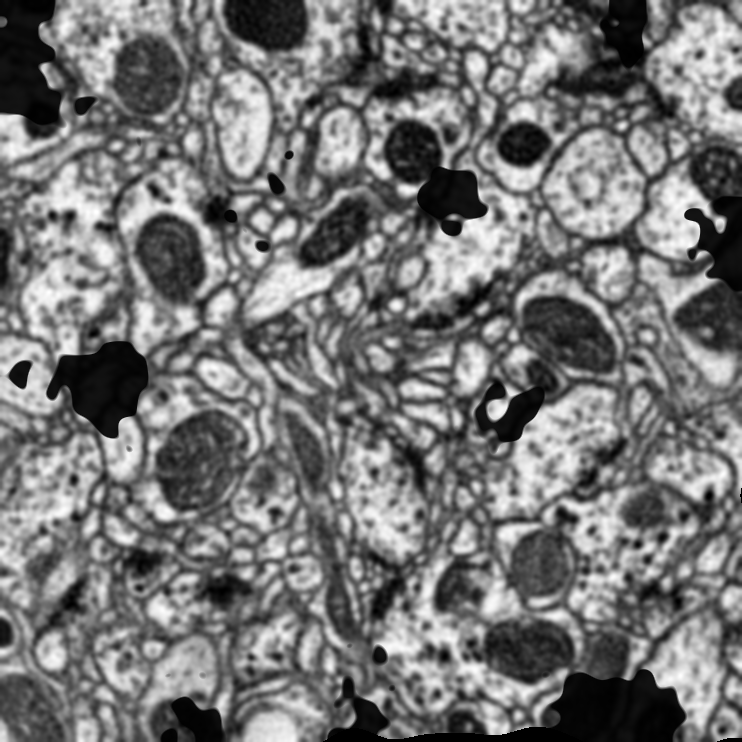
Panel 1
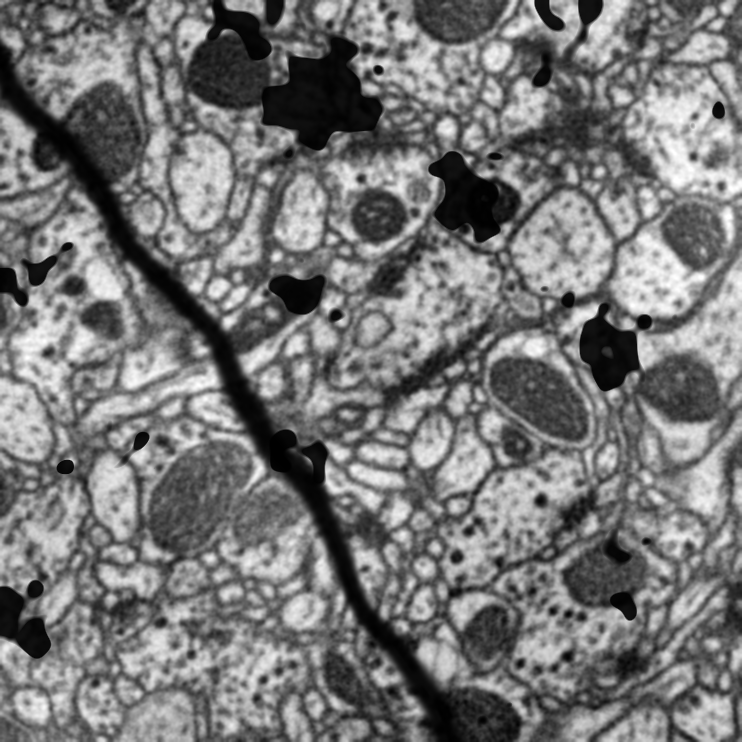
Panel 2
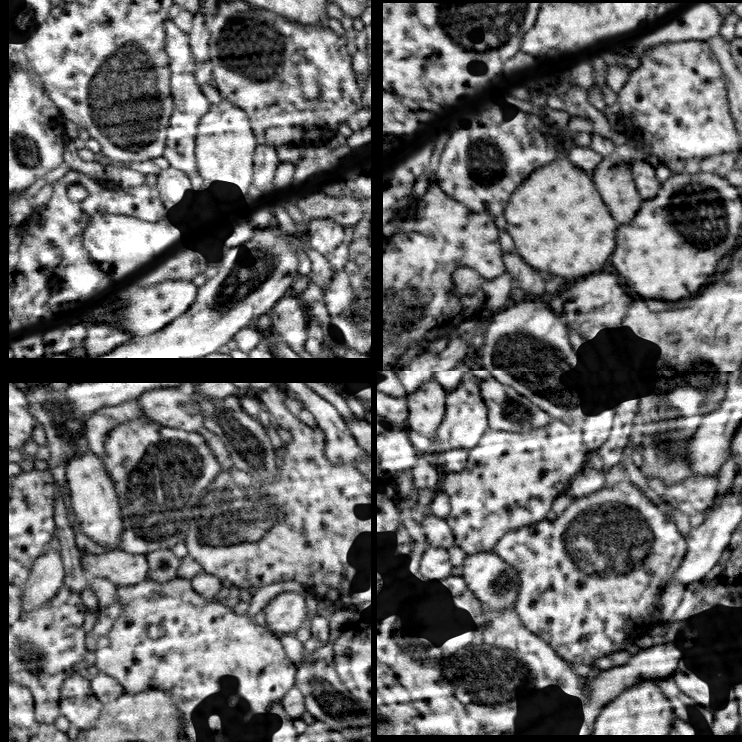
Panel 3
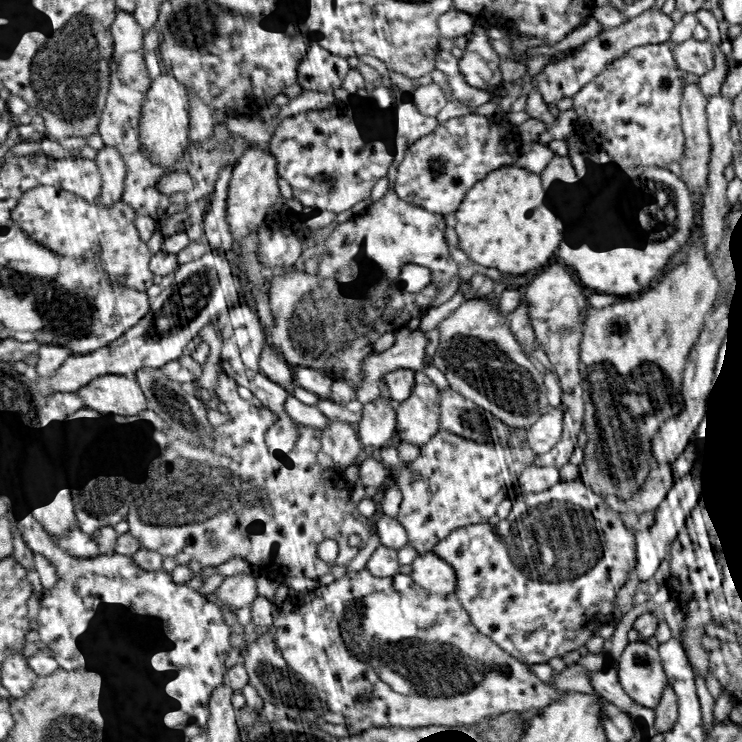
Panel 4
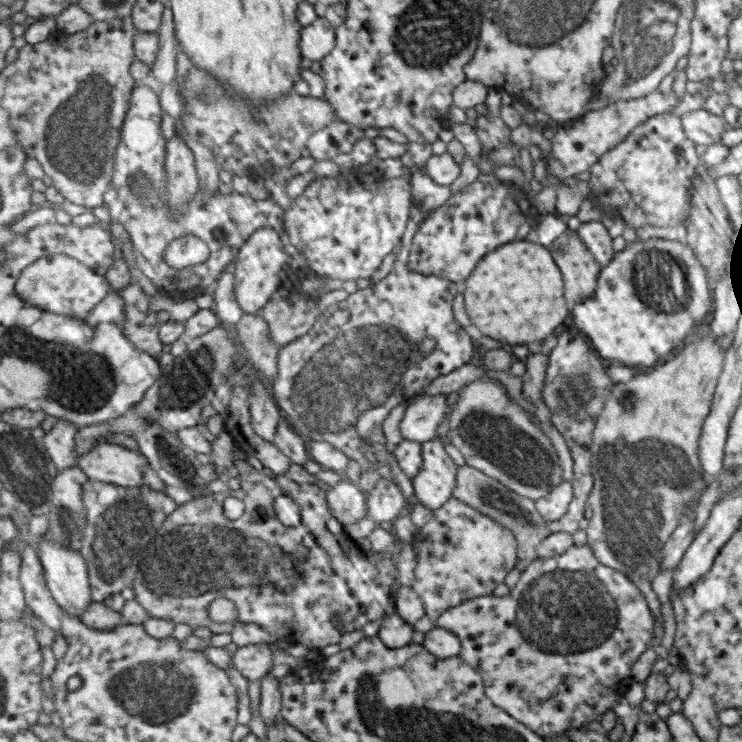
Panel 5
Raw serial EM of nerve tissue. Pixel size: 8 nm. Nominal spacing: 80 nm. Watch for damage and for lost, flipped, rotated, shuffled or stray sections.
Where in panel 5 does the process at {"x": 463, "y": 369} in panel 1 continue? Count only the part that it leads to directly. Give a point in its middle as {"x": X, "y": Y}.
{"x": 387, "y": 504}

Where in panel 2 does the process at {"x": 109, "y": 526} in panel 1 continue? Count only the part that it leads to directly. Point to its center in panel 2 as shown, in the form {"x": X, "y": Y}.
{"x": 146, "y": 580}

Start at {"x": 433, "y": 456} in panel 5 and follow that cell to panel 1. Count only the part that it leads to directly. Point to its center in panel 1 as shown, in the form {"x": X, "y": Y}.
{"x": 498, "y": 407}

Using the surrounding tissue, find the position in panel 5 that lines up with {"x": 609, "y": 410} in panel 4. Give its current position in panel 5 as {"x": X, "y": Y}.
{"x": 619, "y": 481}

